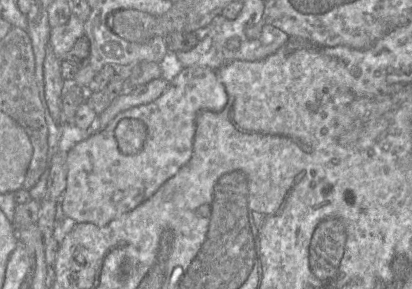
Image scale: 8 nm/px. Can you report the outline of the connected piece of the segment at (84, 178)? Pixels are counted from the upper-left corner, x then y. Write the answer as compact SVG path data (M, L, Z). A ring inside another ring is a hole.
M188 66L174 77L156 100L120 112L103 130L78 142L68 152L66 188L60 200L64 214L76 223L105 226L147 201L190 161L198 114L202 111L220 112L227 101L227 92L217 71ZM123 119L139 119L147 129L145 142L134 155L122 154L114 137L114 130Z

